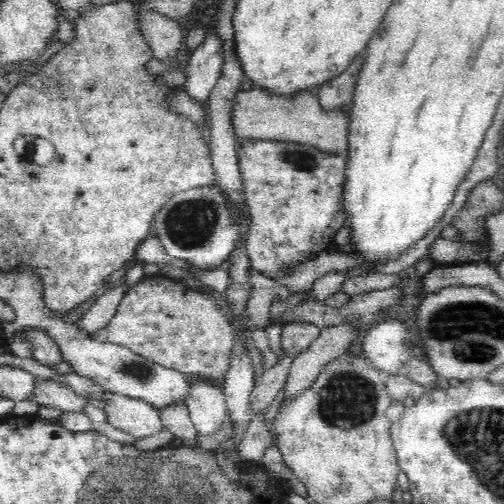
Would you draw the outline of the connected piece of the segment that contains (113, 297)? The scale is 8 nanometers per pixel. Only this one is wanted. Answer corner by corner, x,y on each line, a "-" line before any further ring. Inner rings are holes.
126,281
123,284
117,283
111,286
108,291
104,290
104,294
98,298
96,304
91,306
86,314
76,321
76,324
79,324
89,334
108,326
110,319
116,313
120,302
122,302
130,288
131,284

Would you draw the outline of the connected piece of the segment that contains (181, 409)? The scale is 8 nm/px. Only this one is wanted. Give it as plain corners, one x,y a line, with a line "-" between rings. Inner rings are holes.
182,400
160,408
161,426
166,427
170,432
174,433
176,438
183,442
183,446
196,447
197,442
195,436
197,430
190,419
187,405

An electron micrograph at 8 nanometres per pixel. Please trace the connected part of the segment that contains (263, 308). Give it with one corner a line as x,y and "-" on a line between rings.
254,270
252,274
252,285
254,286
254,293
251,295
248,304
249,326
254,329
266,329
269,320
269,307
277,300
286,300
290,296
295,296
287,286
277,282
273,279
268,279

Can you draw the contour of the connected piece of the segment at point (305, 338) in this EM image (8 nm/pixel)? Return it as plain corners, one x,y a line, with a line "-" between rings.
309,322
287,323
280,332
280,348
283,356
294,360
312,346
320,330

